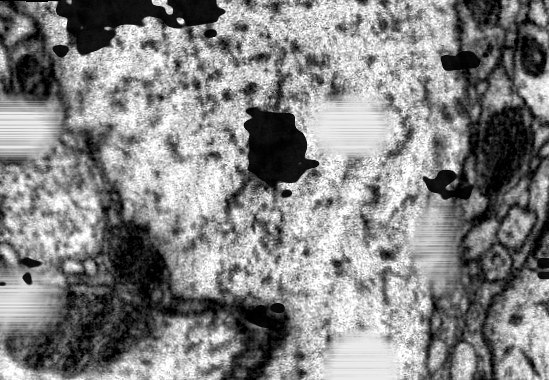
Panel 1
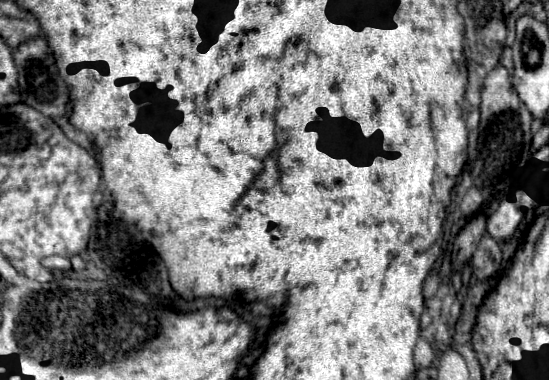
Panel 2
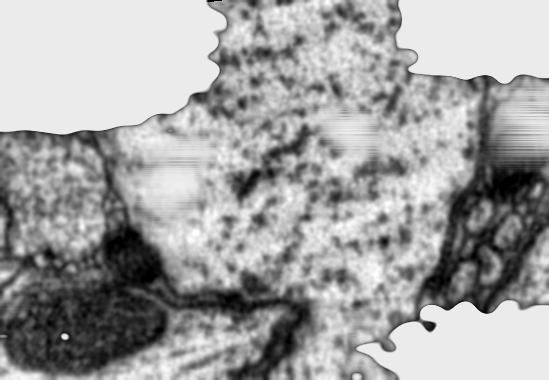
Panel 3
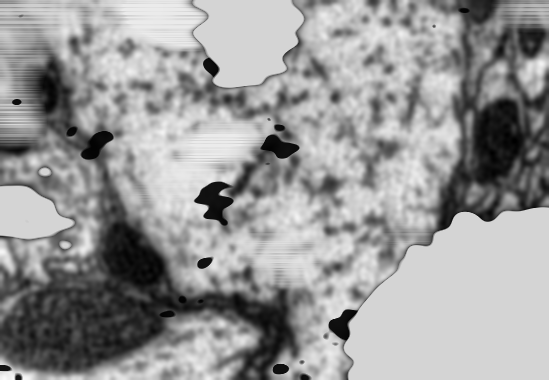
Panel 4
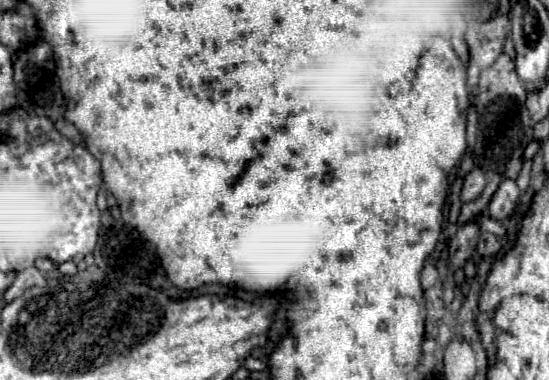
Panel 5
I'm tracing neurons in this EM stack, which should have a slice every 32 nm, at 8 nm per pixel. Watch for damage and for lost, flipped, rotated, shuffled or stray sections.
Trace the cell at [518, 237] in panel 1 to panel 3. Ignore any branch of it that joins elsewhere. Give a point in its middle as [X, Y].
[506, 235]

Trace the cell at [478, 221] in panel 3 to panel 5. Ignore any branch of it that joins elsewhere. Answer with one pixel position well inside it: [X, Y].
[475, 184]

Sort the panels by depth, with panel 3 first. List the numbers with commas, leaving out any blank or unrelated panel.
3, 5, 4, 2, 1

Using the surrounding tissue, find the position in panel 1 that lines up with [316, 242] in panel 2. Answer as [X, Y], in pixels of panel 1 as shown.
[302, 242]

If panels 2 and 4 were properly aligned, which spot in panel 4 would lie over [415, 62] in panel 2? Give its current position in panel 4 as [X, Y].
[414, 64]

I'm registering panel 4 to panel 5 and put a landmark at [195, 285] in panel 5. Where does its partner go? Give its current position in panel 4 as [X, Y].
[196, 295]

